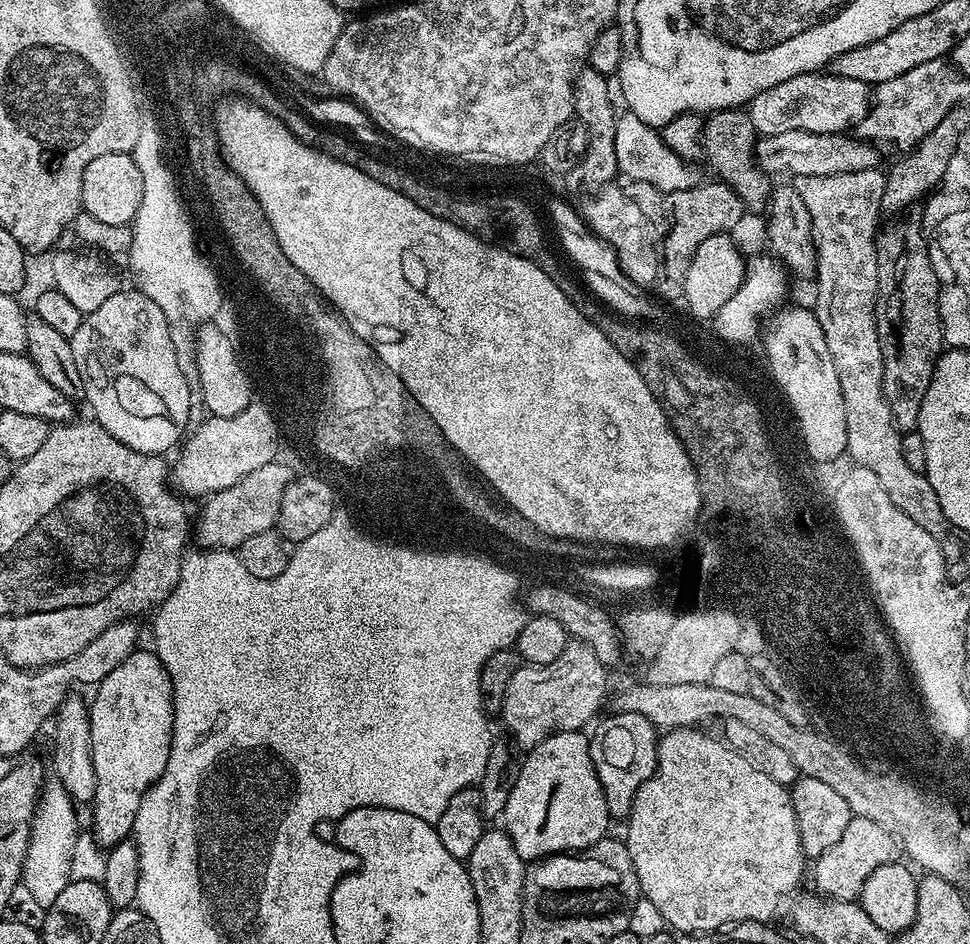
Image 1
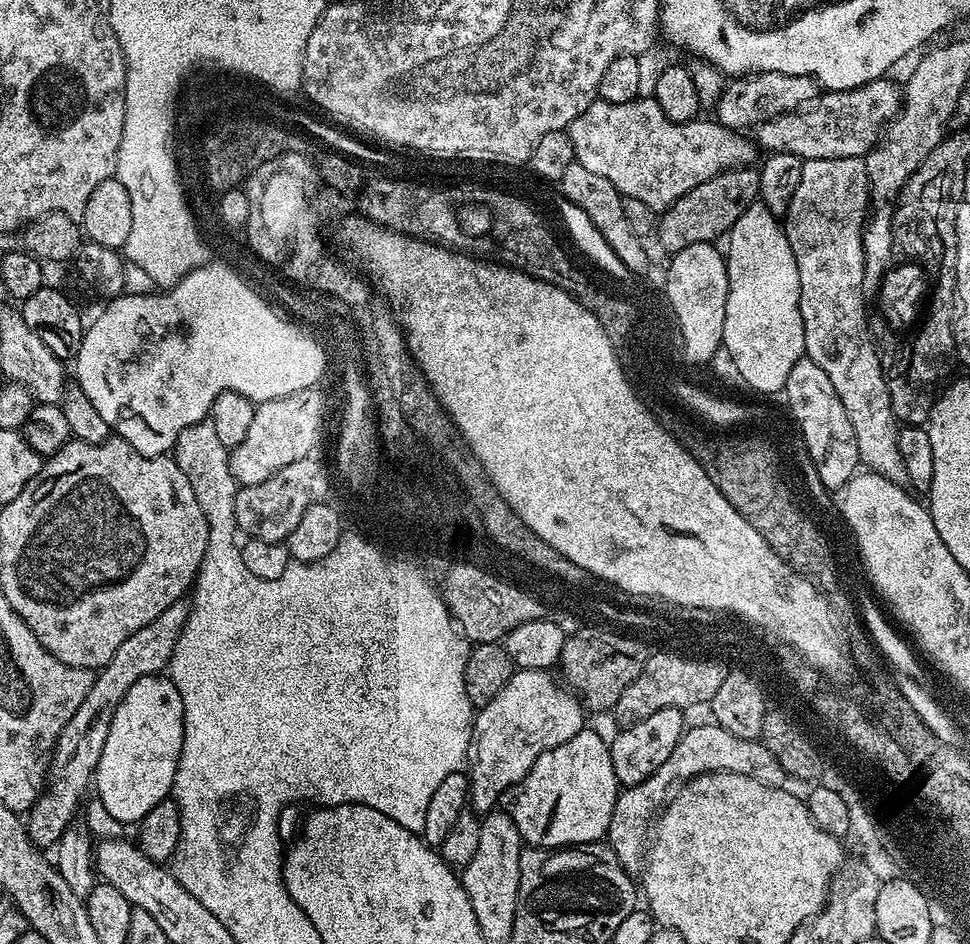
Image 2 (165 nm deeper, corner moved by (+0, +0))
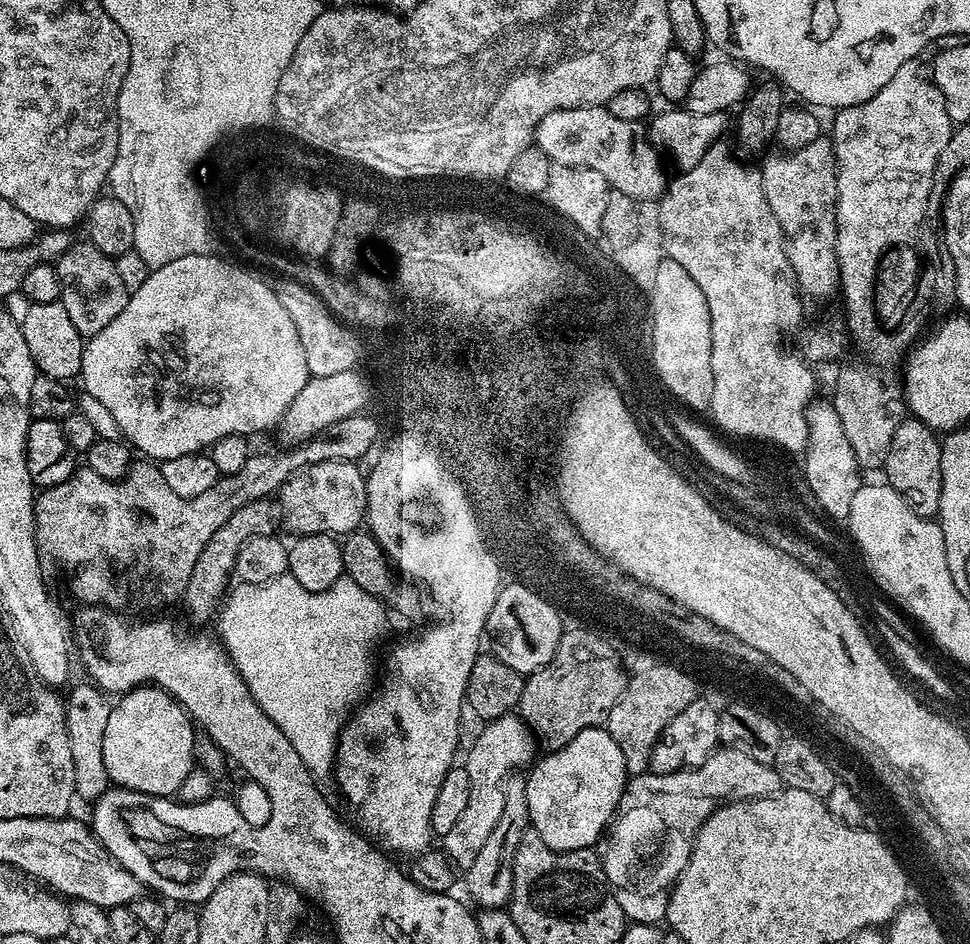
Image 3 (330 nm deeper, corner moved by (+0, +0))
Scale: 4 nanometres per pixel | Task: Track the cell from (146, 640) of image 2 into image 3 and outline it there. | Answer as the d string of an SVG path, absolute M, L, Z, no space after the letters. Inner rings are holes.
M268 498L255 500L234 510L234 514L230 514L230 518L222 522L222 527L210 537L210 542L202 546L202 554L198 554L198 562L194 562L194 574L190 574L188 588L182 597L182 604L188 607L193 622L200 624L196 626L204 626L208 619L211 621L217 615L230 588L228 579L231 581L236 571L238 550L242 550L242 546L250 542L250 538L273 535L277 531L276 527L279 529L281 524L279 507Z

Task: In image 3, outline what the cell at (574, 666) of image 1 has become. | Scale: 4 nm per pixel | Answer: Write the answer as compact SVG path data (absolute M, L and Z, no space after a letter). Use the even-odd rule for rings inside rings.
M519 715L499 716L496 720L487 721L483 727L484 729L477 734L476 745L469 750L468 761L466 761L470 774L470 803L462 813L462 818L458 818L456 825L450 829L450 834L442 838L444 855L460 870L467 870L470 866L474 866L474 858L478 858L478 850L486 846L494 826L498 826L498 818L502 818L504 781L513 775L514 770L520 770L523 764L531 765L537 755L537 737Z

